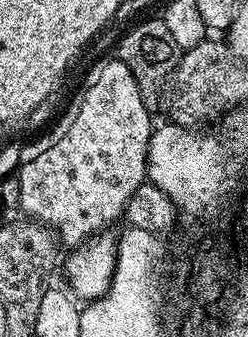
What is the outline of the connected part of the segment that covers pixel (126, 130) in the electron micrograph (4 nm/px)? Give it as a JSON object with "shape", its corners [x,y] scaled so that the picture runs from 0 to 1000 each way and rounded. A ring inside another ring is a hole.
{"shape":[[[472,172],[391,181],[355,208],[351,228],[335,237],[335,264],[290,291],[286,312],[270,320],[270,335],[226,362],[222,383],[177,415],[145,421],[141,439],[157,454],[125,466],[113,460],[73,493],[69,519],[77,525],[77,549],[85,552],[77,617],[89,638],[161,665],[185,665],[194,677],[230,691],[234,709],[258,727],[266,727],[262,721],[274,724],[274,739],[286,742],[347,721],[367,703],[435,685],[452,671],[464,671],[448,665],[472,662],[480,650],[492,656],[512,626],[512,602],[536,585],[536,570],[593,534],[593,448],[601,445],[601,421],[609,418],[609,395],[617,389],[609,332],[593,323],[593,309],[597,300],[569,279],[569,267],[552,255],[552,231],[536,231],[536,217],[520,211],[520,196],[504,196],[504,184],[488,184]]]}

